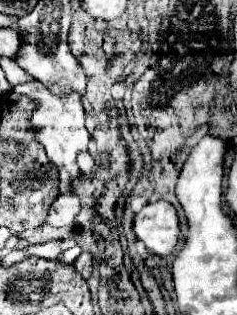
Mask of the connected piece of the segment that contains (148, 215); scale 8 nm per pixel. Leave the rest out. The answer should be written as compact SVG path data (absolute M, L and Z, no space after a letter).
M165 200L145 204L141 212L135 214L133 232L151 254L171 254L179 240L179 218L175 208Z

